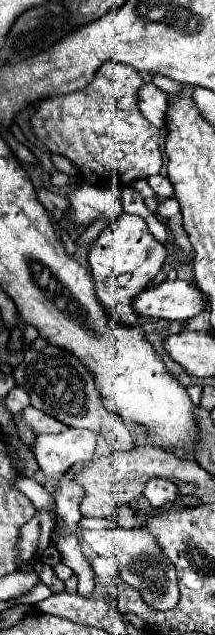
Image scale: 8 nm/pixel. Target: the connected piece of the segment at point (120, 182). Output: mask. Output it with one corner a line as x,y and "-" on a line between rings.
105,63
81,91
43,99
31,119
31,129
51,153
71,159
79,175
97,187
127,187
135,179
151,177
161,169
159,129
143,119
135,95
143,77
123,63

